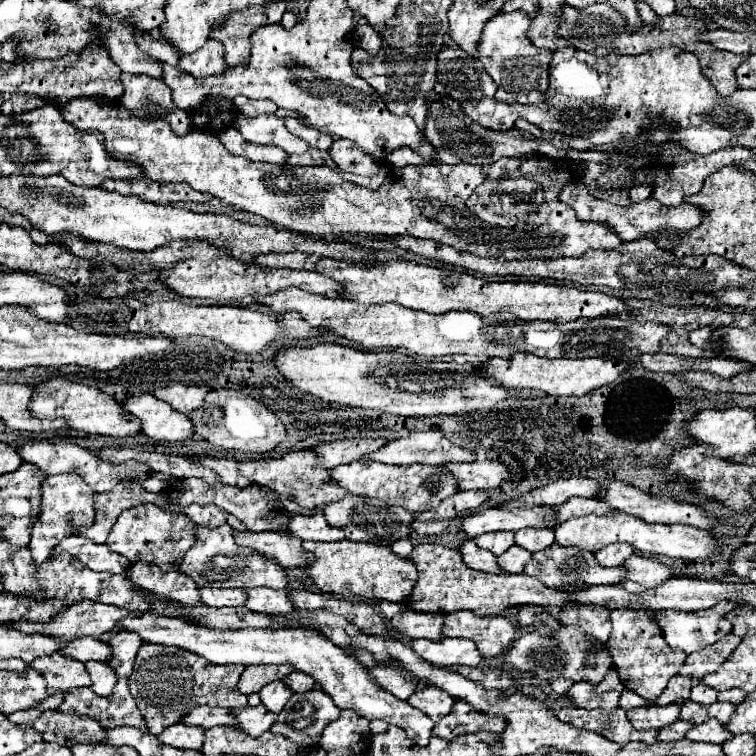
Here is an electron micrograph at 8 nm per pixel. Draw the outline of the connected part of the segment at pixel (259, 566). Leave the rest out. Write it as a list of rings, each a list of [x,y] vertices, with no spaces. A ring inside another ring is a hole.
[[[198,526],[198,538],[194,546],[186,552],[180,572],[190,576],[198,586],[210,586],[210,588],[274,588],[282,590],[288,586],[286,570],[280,568],[274,562],[266,562],[258,552],[246,550],[242,546],[236,546],[232,528],[220,526],[220,528],[202,528]]]

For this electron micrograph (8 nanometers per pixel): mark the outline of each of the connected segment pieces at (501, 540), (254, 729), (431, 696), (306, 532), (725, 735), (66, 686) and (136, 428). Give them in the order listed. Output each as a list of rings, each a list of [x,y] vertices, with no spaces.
[[[498,532],[498,534],[482,534],[478,538],[474,538],[474,542],[480,548],[490,550],[492,554],[500,556],[504,554],[512,544],[514,544],[514,532]]]
[[[262,704],[256,706],[256,708],[252,708],[252,706],[238,708],[238,710],[230,708],[230,712],[238,720],[236,728],[242,730],[242,732],[246,732],[248,736],[260,736],[260,734],[268,732],[270,726],[272,726],[272,722],[276,720],[276,714],[268,712]]]
[[[428,686],[424,690],[414,692],[410,696],[408,704],[414,706],[414,708],[418,708],[418,710],[422,710],[424,714],[428,714],[432,722],[438,722],[440,718],[444,718],[446,714],[450,714],[452,704],[454,704],[454,698],[450,694],[438,690],[438,688]]]
[[[316,512],[314,516],[300,516],[290,514],[290,534],[300,540],[314,540],[314,542],[336,542],[344,538],[342,530],[330,528],[324,514]]]
[[[708,720],[700,726],[692,726],[686,734],[688,740],[694,740],[694,742],[712,742],[712,744],[722,744],[726,740],[732,738],[732,734],[728,730],[724,730],[724,726],[716,720]]]
[[[50,654],[42,658],[34,658],[30,662],[30,668],[38,670],[48,686],[48,694],[68,692],[72,688],[90,686],[90,676],[86,674],[86,668],[82,662],[66,658],[62,654]]]
[[[48,378],[34,386],[34,394],[30,398],[30,414],[36,418],[66,418],[68,428],[84,432],[84,434],[102,434],[102,436],[136,436],[140,432],[140,422],[128,420],[120,414],[122,404],[118,404],[114,398],[106,396],[94,386],[76,384],[64,378]]]

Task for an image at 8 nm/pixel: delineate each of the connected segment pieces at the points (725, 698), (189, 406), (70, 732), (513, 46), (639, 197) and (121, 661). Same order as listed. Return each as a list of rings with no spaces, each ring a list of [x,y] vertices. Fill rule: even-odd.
[[[732,688],[732,690],[724,690],[724,692],[718,692],[718,700],[720,702],[730,702],[730,704],[740,704],[742,698],[746,698],[746,692],[738,690],[738,688]]]
[[[174,383],[172,386],[156,388],[156,390],[152,390],[152,394],[158,400],[164,400],[170,406],[174,406],[174,410],[178,410],[182,414],[192,414],[202,404],[208,390],[210,388],[206,388],[206,386]]]
[[[46,710],[36,722],[34,730],[42,734],[46,742],[56,742],[60,746],[72,748],[74,744],[106,744],[106,730],[88,718],[78,718],[76,714],[62,714],[56,710]]]
[[[510,12],[510,14],[496,14],[490,18],[482,30],[482,36],[478,40],[478,50],[474,52],[474,58],[480,60],[490,74],[490,78],[496,82],[496,100],[502,102],[520,102],[520,104],[540,104],[546,88],[548,88],[548,62],[552,58],[552,52],[540,50],[530,44],[526,38],[526,30],[530,26],[530,18],[524,12]]]
[[[636,184],[628,190],[628,196],[630,196],[632,202],[642,202],[650,196],[650,192],[652,192],[652,188],[648,184]]]
[[[122,630],[110,636],[108,646],[112,648],[112,658],[108,660],[108,666],[116,672],[116,678],[128,678],[132,674],[132,664],[134,664],[140,644],[142,640],[134,632]]]

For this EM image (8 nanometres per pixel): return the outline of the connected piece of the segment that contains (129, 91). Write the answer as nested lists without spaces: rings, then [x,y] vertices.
[[[122,74],[122,84],[126,88],[120,104],[128,110],[132,110],[138,118],[160,118],[160,114],[150,112],[148,106],[156,104],[162,112],[174,110],[174,102],[170,96],[170,88],[156,78],[150,78],[146,74]]]

